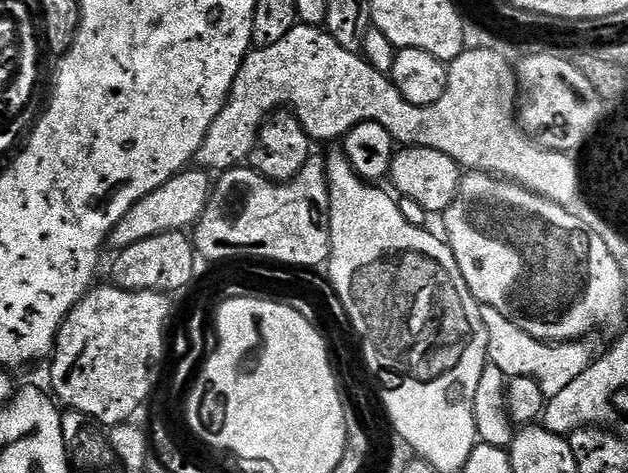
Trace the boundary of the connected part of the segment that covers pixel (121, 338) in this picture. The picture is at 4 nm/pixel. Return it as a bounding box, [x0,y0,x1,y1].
[49,284,170,428]

